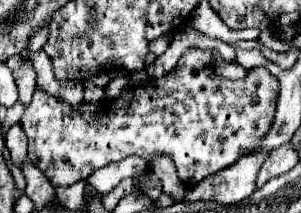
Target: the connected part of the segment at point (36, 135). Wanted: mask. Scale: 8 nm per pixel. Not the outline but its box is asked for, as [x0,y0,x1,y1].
[20,48,280,186]

